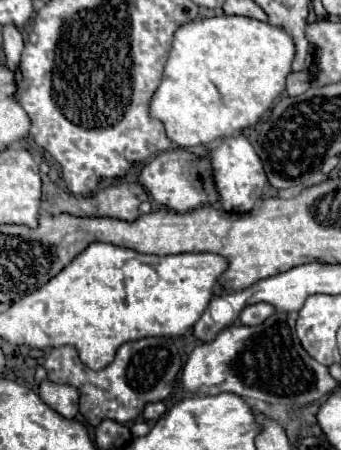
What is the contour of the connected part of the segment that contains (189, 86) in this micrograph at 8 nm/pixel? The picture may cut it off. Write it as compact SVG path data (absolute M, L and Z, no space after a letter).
M209 17L181 25L175 31L173 49L165 65L163 81L151 99L151 115L163 121L167 137L179 147L209 145L221 137L253 127L261 115L285 91L285 79L291 73L295 57L293 37L277 25L269 25L251 17Z

